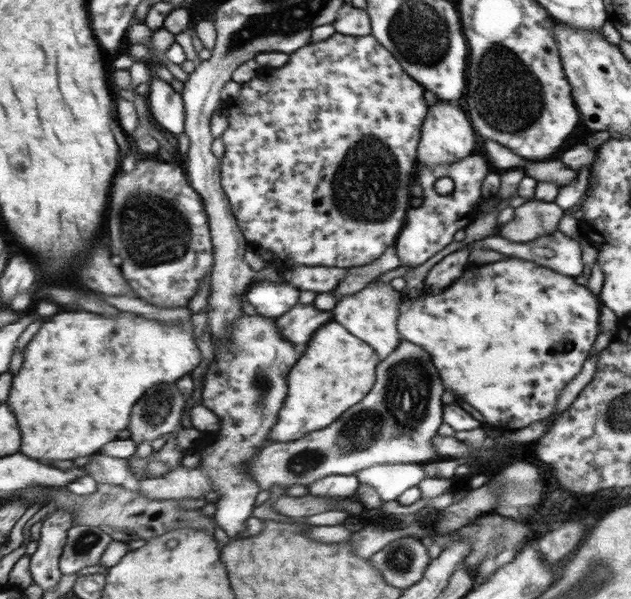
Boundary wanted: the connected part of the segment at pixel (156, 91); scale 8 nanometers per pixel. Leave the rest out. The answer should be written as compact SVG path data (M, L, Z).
M158 77L149 81L147 94L149 113L170 134L177 136L185 132L187 115L183 93L176 92L168 82Z

